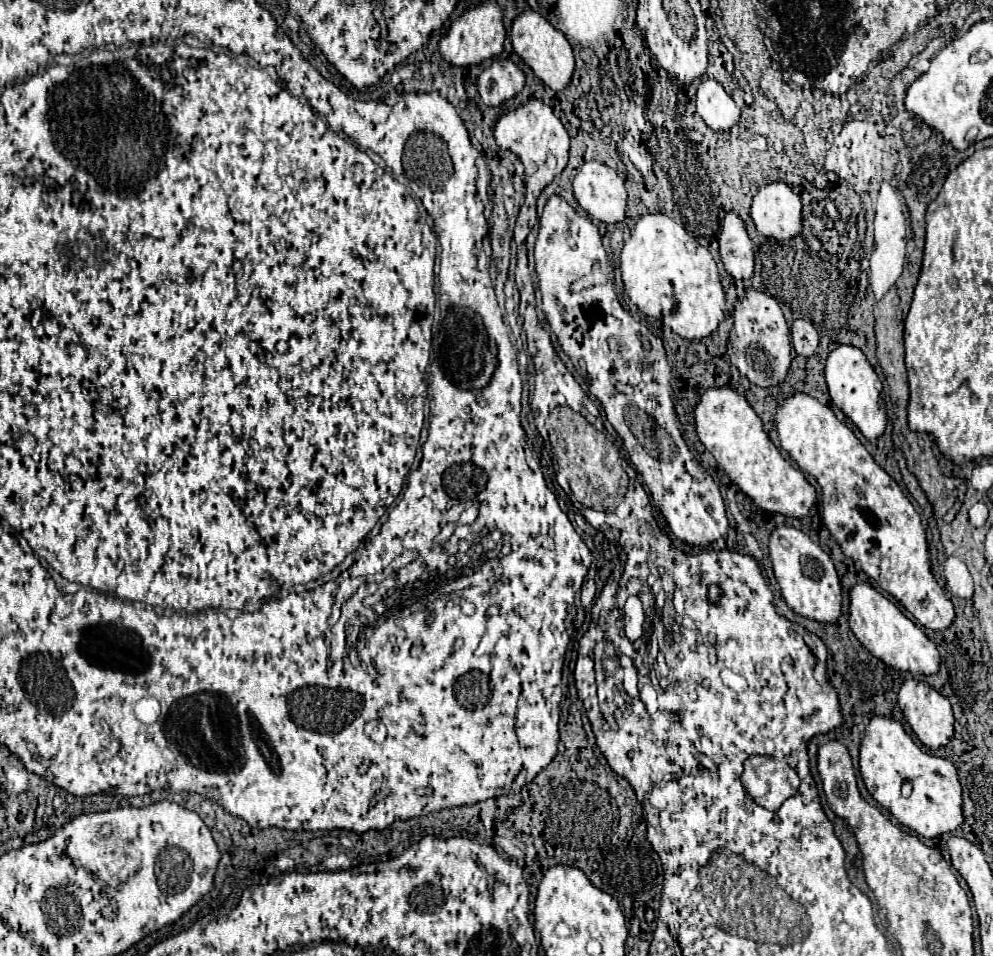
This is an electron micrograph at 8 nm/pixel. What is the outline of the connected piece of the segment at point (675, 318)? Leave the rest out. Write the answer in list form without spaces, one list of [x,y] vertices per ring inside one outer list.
[[[648,213],[642,215],[632,229],[630,239],[622,247],[620,255],[620,271],[624,289],[630,297],[630,301],[648,317],[662,319],[664,325],[668,325],[676,335],[684,339],[702,339],[708,337],[718,323],[724,319],[724,291],[718,277],[718,267],[706,247],[702,247],[682,225],[678,225],[674,219],[670,219],[664,213]]]

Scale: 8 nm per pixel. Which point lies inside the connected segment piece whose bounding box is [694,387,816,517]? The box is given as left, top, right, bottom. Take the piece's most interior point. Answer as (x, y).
(729, 428)

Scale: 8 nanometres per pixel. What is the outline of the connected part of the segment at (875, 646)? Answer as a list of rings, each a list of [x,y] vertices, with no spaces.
[[[860,581],[850,587],[850,629],[856,635],[856,639],[862,643],[864,649],[868,649],[874,657],[884,661],[886,665],[898,669],[898,671],[910,671],[910,673],[924,673],[932,675],[938,671],[940,655],[936,645],[924,635],[920,627],[916,627],[890,599],[886,599],[882,593],[878,593],[868,581]]]

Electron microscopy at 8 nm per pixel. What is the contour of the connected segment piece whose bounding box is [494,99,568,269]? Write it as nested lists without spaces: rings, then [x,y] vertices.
[[[528,99],[528,103],[518,105],[516,109],[504,113],[496,127],[494,127],[494,137],[498,147],[502,149],[510,149],[514,155],[518,155],[518,159],[522,161],[524,169],[526,169],[526,203],[520,207],[518,219],[516,219],[516,227],[514,227],[514,241],[518,245],[518,263],[520,269],[526,265],[526,237],[532,231],[532,227],[538,223],[538,215],[536,215],[536,199],[540,195],[540,191],[556,177],[564,171],[566,163],[568,163],[568,131],[564,129],[562,121],[554,115],[554,111],[544,105],[538,99]]]

